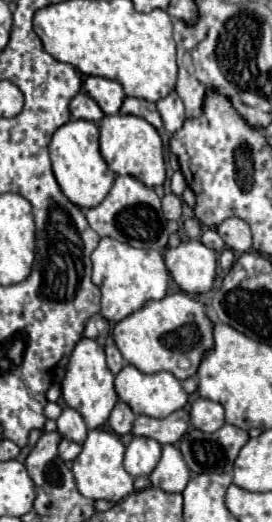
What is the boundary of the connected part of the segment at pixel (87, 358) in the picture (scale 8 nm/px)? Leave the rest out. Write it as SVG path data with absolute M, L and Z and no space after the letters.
M81 338L77 342L75 350L71 352L71 358L67 364L67 376L61 384L61 392L63 392L67 406L75 408L83 416L87 428L99 428L109 420L111 410L115 408L115 404L119 400L117 392L113 390L113 378L115 376L107 366L103 346L97 340Z

